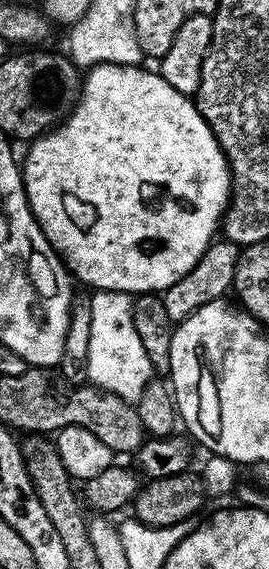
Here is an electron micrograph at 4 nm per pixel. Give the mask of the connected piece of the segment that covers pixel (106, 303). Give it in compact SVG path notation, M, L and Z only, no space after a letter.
M103 289L90 296L91 347L87 347L88 380L100 390L114 393L130 403L143 395L144 387L154 380L151 359L143 351L143 342L133 322L133 297L127 293Z

